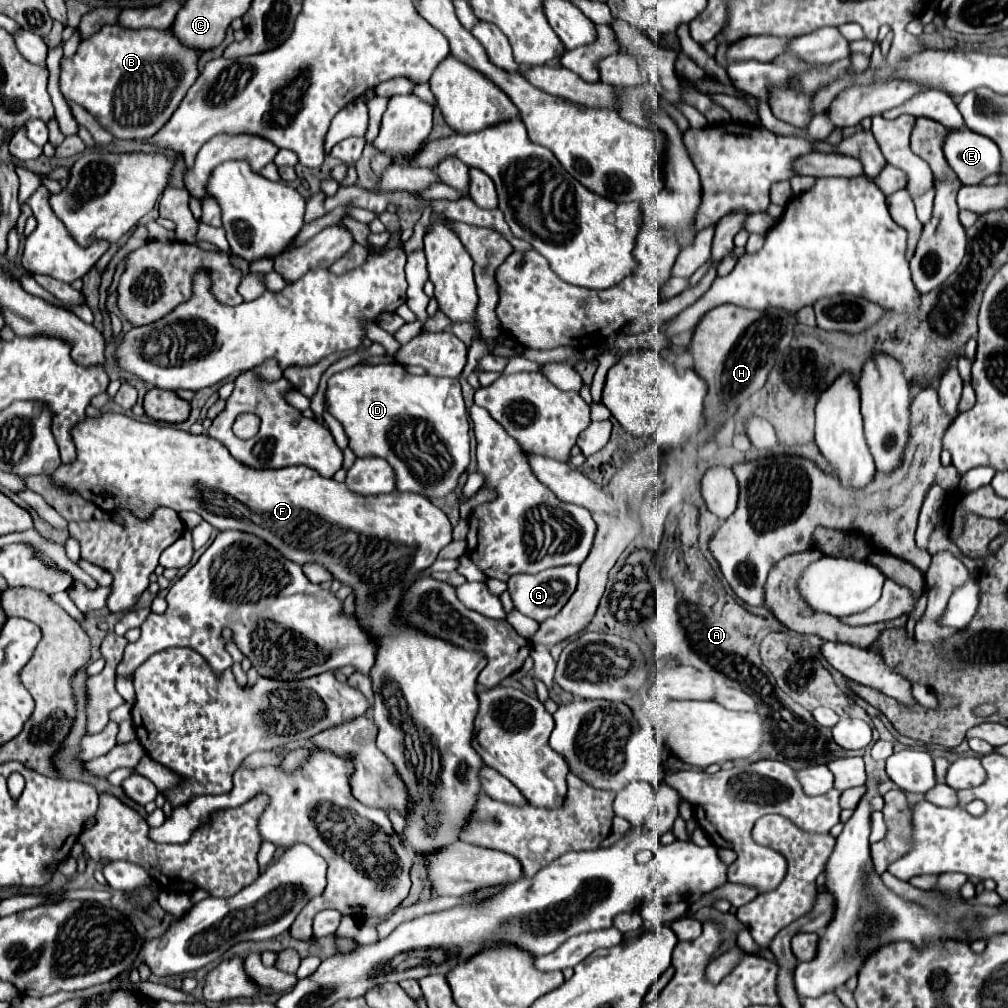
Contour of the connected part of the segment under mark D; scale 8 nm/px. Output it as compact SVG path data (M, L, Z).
M358 363L350 369L334 373L326 387L326 407L336 417L350 439L350 449L358 455L378 455L386 459L396 471L396 489L422 493L424 497L444 497L454 491L458 477L470 463L470 423L458 379L410 375L402 365L370 365Z

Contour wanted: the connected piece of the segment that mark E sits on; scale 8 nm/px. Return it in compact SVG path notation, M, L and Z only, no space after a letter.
M968 127L948 133L948 139L944 141L944 157L962 185L978 185L992 173L1002 175L1002 155L998 145Z

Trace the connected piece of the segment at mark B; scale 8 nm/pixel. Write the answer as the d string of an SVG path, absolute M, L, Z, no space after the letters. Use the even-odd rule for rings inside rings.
M104 25L98 33L78 45L78 51L72 59L62 59L60 89L64 99L70 99L88 109L88 113L116 139L148 139L150 135L156 135L164 123L168 123L186 91L196 81L198 57L198 51L182 47L168 29L132 31L118 25Z

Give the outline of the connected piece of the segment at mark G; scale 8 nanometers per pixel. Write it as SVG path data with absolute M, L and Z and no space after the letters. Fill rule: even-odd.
M552 567L536 575L512 575L512 579L508 579L508 591L518 611L542 623L544 619L556 615L564 607L564 603L568 603L568 599L576 591L576 581L578 581L578 567L556 567L556 569Z

